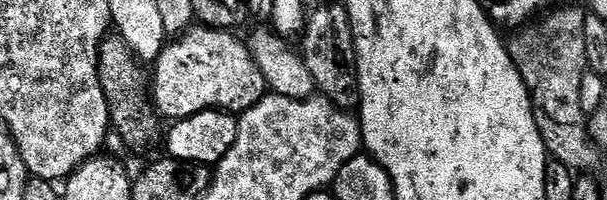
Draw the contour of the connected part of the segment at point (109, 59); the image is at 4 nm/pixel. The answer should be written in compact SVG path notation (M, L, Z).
M110 33L101 42L97 50L97 71L115 134L129 146L147 145L157 134L159 115L151 101L146 67L134 57L131 48L121 39L120 34Z

